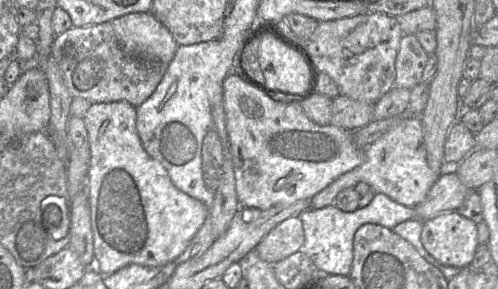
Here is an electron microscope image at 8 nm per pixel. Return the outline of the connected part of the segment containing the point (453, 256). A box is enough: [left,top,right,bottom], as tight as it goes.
[421,211,478,267]

